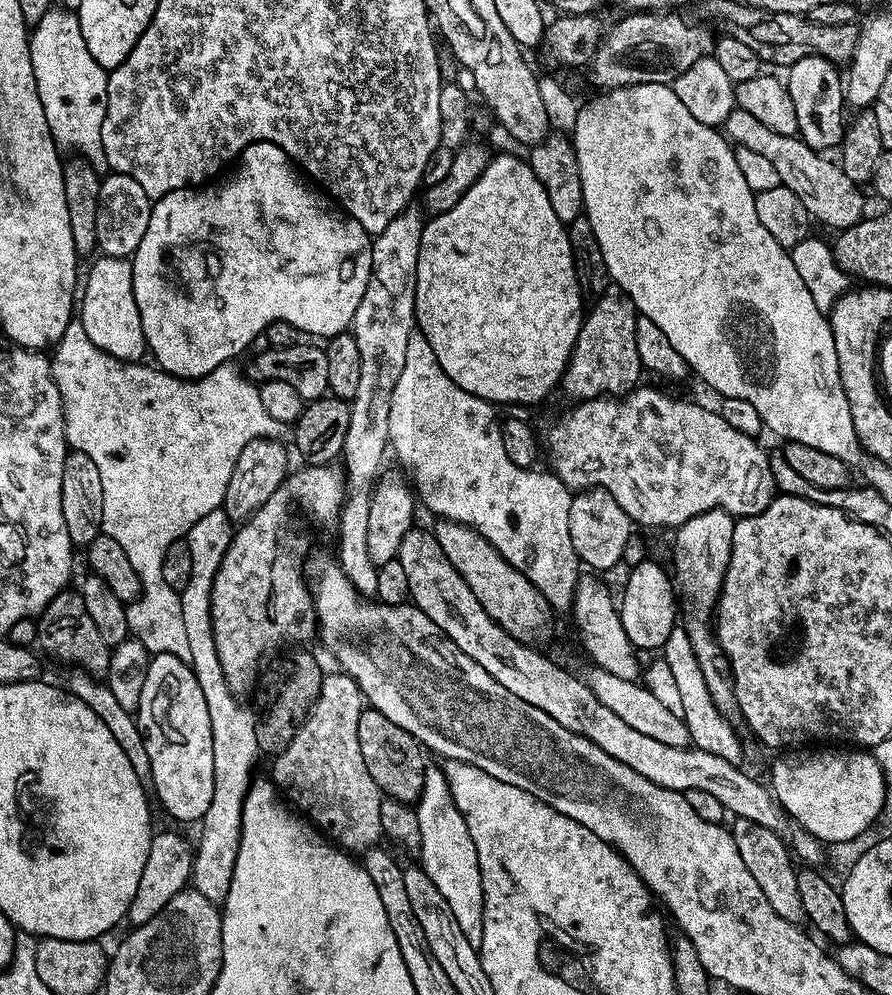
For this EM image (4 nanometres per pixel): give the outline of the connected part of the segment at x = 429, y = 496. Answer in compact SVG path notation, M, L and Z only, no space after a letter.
M414 330L410 334L410 341L406 346L406 366L402 366L402 374L398 378L398 386L394 386L394 398L390 398L390 434L388 435L388 443L391 451L393 453L396 451L397 458L412 471L410 480L414 485L414 492L418 497L419 503L421 500L436 515L436 518L465 524L467 528L472 528L478 534L482 534L482 538L486 538L486 542L490 542L490 546L494 546L494 550L498 550L498 554L502 554L502 558L506 558L510 562L510 566L514 566L543 594L549 609L556 611L557 608L558 611L567 613L576 597L576 587L582 575L582 565L578 554L574 550L574 542L570 542L570 502L572 501L573 493L551 470L536 472L537 470L532 468L520 468L514 462L510 462L510 454L506 452L503 446L504 429L502 420L496 417L496 412L497 409L489 404L488 401L462 390L462 386L454 383L446 374L446 370L442 370L434 350L430 350L429 342L419 330Z

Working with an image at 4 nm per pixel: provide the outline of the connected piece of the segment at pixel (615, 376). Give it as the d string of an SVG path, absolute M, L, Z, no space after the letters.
M615 286L605 288L603 294L587 309L562 381L562 389L569 396L569 401L619 398L641 383L638 345L634 343L637 315L631 298Z

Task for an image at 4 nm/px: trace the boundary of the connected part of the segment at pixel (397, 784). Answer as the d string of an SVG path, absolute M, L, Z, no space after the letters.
M368 706L358 718L358 746L362 746L362 762L366 762L366 770L370 770L370 778L374 778L374 782L387 799L410 805L415 805L419 801L424 790L426 752L409 732L402 730L402 726L397 726L395 722L390 722L390 718L386 718L386 714L382 714L377 708Z

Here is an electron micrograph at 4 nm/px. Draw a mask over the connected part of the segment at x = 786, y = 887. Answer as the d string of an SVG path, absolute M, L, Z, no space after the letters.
M737 817L730 826L735 845L742 857L742 862L754 877L754 882L762 889L762 894L770 906L777 911L779 917L786 918L791 924L800 924L805 921L805 910L802 906L802 898L798 889L797 869L791 851L785 839L772 830L749 819Z

